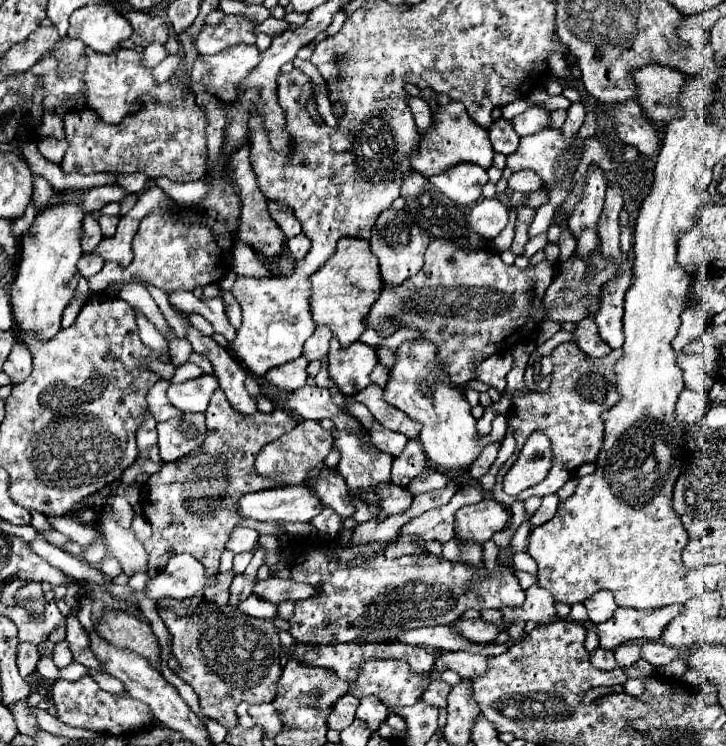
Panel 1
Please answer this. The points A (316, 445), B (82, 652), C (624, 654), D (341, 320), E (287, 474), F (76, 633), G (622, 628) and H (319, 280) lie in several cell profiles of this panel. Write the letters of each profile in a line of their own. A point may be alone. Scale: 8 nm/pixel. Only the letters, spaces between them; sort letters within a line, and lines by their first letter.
A E
B F
C
D H
G

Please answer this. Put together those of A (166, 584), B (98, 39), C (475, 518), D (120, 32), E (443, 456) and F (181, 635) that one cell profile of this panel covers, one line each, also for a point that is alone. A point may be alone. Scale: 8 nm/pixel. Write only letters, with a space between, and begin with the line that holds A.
A
B D
C
E
F

